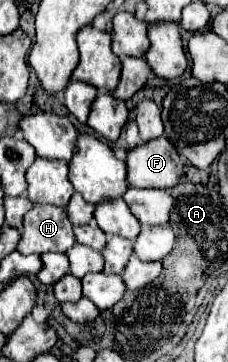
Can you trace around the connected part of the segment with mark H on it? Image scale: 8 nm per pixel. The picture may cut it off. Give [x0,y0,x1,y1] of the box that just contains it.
[17,205,75,253]

